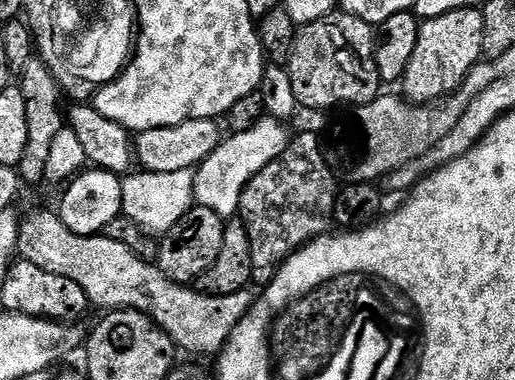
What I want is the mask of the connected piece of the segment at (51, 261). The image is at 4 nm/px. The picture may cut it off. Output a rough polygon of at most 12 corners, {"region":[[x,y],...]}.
{"region":[[54,211],[19,225],[18,255],[88,305],[151,317],[176,349],[223,351],[253,303],[173,282],[111,234]]}

